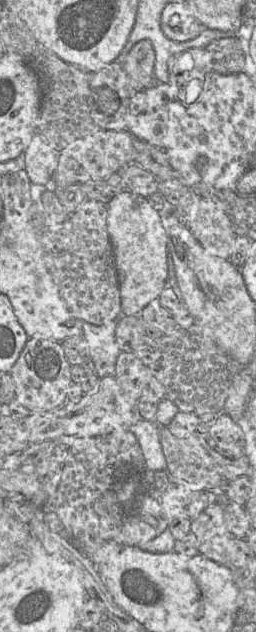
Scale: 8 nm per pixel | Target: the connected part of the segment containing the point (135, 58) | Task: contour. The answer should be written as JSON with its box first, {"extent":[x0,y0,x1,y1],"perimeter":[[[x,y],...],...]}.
{"extent":[123,39,155,93],"perimeter":[[[146,39],[139,41],[131,48],[123,64],[133,93],[150,87],[154,67],[155,51],[152,43]]]}

